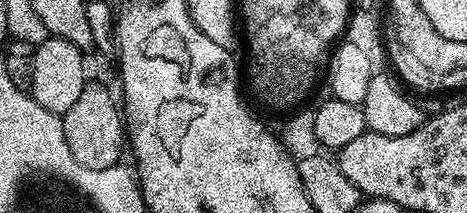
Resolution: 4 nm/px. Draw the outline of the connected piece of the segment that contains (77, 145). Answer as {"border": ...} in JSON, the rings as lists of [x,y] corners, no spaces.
{"border":[[[87,82],[86,88],[80,93],[80,98],[76,100],[62,115],[62,128],[64,129],[64,141],[68,141],[68,149],[72,157],[84,169],[96,169],[103,171],[115,166],[124,151],[124,115],[120,110],[119,100],[102,83]]]}

